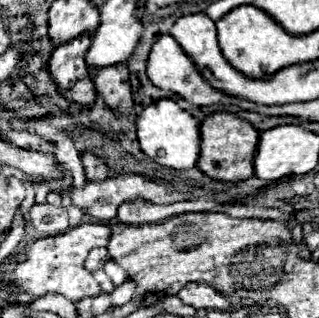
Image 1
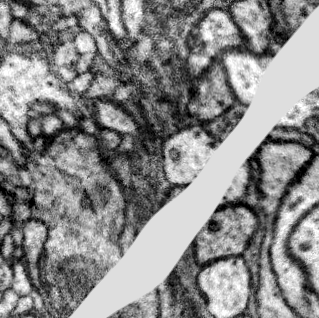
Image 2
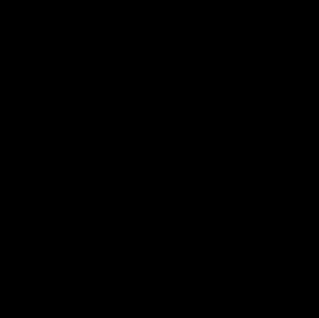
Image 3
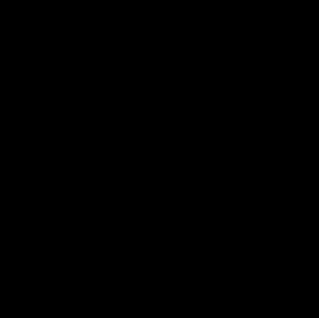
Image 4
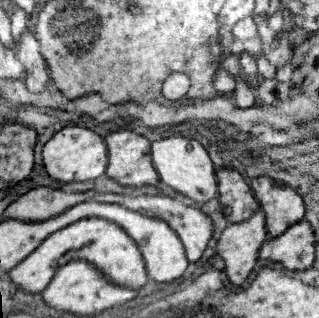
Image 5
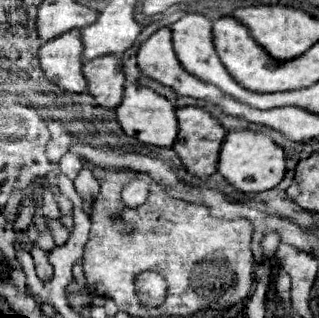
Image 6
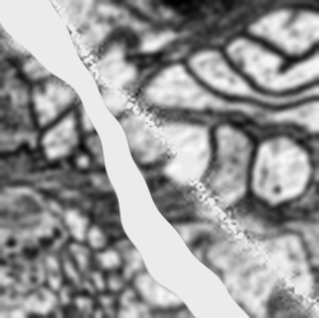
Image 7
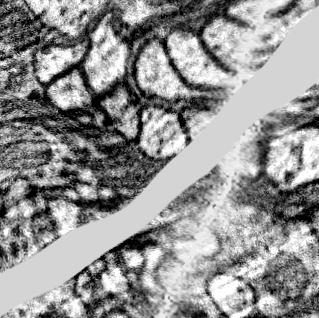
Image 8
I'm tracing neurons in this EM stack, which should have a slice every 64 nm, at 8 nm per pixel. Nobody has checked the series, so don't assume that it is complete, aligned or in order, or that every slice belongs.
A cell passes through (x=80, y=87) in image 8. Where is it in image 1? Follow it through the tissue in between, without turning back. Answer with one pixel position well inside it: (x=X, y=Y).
(x=67, y=62)

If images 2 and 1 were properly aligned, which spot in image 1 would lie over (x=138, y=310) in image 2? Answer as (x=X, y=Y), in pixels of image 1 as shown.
(x=263, y=238)

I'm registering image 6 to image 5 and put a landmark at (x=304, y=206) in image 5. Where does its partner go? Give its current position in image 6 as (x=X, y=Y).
(x=42, y=48)

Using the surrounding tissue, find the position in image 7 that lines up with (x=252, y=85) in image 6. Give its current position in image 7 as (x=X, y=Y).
(x=275, y=85)

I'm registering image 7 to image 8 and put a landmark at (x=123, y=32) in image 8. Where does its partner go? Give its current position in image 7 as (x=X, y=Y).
(x=132, y=61)

